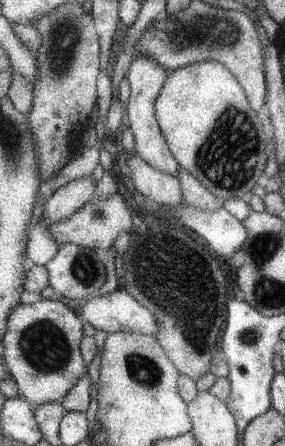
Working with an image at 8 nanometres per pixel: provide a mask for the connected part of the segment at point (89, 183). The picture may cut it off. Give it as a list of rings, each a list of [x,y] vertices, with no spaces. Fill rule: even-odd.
[[[92,175],[70,180],[57,188],[43,204],[44,224],[46,228],[54,222],[66,220],[72,216],[94,193]]]

